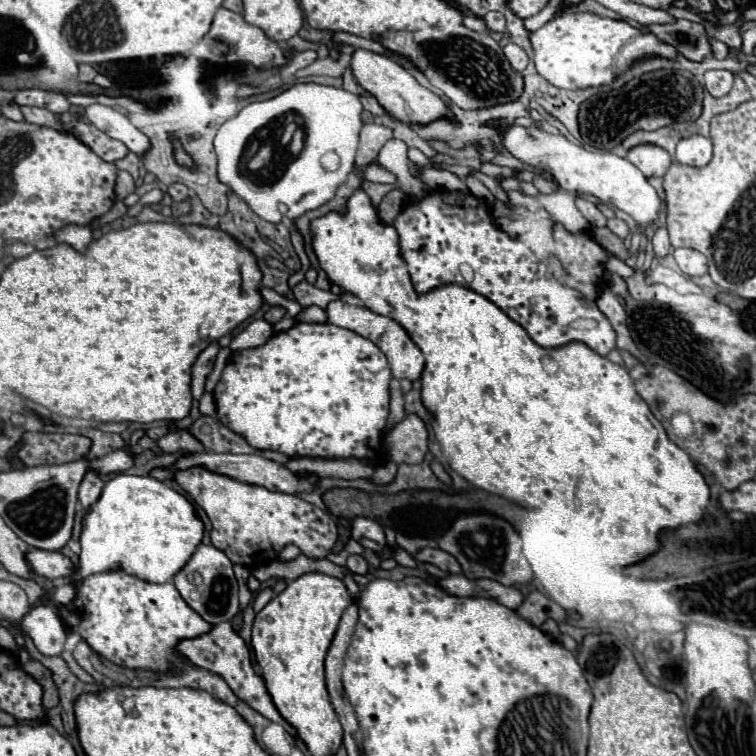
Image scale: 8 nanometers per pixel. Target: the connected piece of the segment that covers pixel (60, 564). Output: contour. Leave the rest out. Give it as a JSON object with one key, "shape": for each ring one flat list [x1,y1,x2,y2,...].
{"shape":[[31,548,25,554,25,560,31,566,33,574,49,578,49,580,65,578,65,576,71,576,71,572,73,572,71,560,67,556,63,556,61,552,49,552,49,550]]}

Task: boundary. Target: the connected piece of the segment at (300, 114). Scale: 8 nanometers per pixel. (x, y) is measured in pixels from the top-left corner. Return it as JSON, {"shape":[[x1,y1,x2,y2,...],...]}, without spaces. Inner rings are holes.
{"shape":[[299,82,283,90,275,98,251,102,237,116,223,122,215,136,215,152,219,158,219,180,225,182,235,194,239,194,257,216,267,222,281,222,283,216,291,220,299,218,307,210,315,210,335,196,335,190,345,182,355,164,355,150,359,142,359,130,363,106,359,98,343,88,323,86,315,82],[295,130,303,130,303,148,289,152,287,146,293,140],[265,146,271,146,271,158,261,168,251,168,251,160]]}

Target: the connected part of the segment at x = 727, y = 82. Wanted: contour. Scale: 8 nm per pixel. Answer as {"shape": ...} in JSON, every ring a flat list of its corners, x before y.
{"shape":[[711,70,705,74,705,88,711,96,725,96,731,90,733,72,729,70]]}

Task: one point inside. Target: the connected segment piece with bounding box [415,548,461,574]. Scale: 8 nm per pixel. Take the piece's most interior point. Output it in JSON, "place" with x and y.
{"place":[444,560]}

